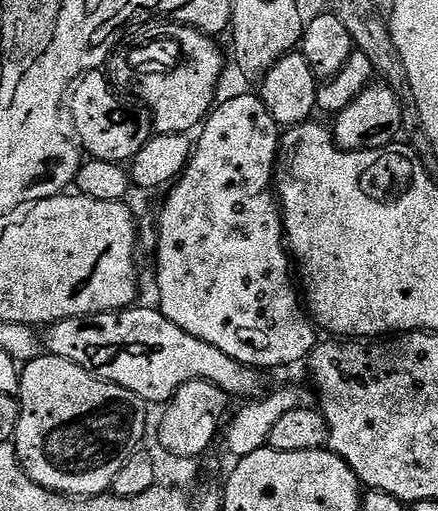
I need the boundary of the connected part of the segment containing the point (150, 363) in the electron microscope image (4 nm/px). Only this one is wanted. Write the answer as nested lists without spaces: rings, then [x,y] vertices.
[[[132,307],[118,313],[94,313],[91,317],[74,317],[56,321],[46,330],[46,352],[53,357],[69,359],[69,363],[77,363],[77,367],[89,371],[94,377],[125,387],[125,391],[133,391],[133,395],[137,395],[152,406],[159,404],[162,406],[170,401],[172,395],[190,381],[213,383],[217,387],[221,387],[221,391],[225,391],[228,398],[231,399],[235,399],[235,397],[255,399],[264,392],[263,381],[259,378],[262,377],[260,370],[229,359],[229,355],[225,355],[225,351],[217,351],[217,347],[181,331],[181,327],[177,327],[177,323],[170,321],[164,313],[160,313],[158,308],[139,308]]]

